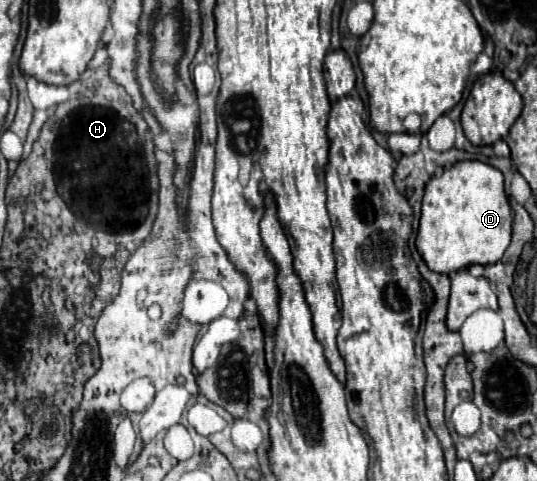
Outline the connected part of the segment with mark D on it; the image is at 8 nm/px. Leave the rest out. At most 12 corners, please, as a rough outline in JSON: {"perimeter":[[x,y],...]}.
{"perimeter":[[459,161],[425,185],[415,245],[447,275],[511,243],[503,173]]}

